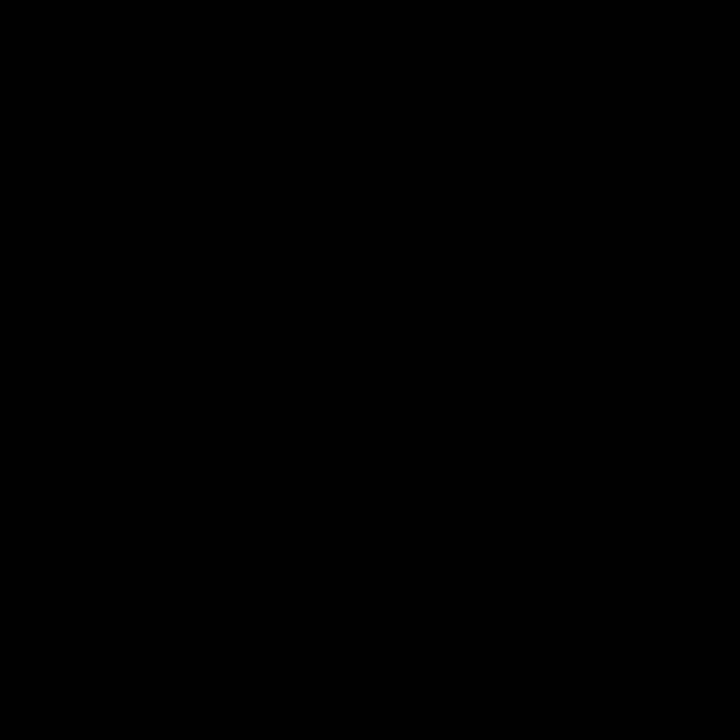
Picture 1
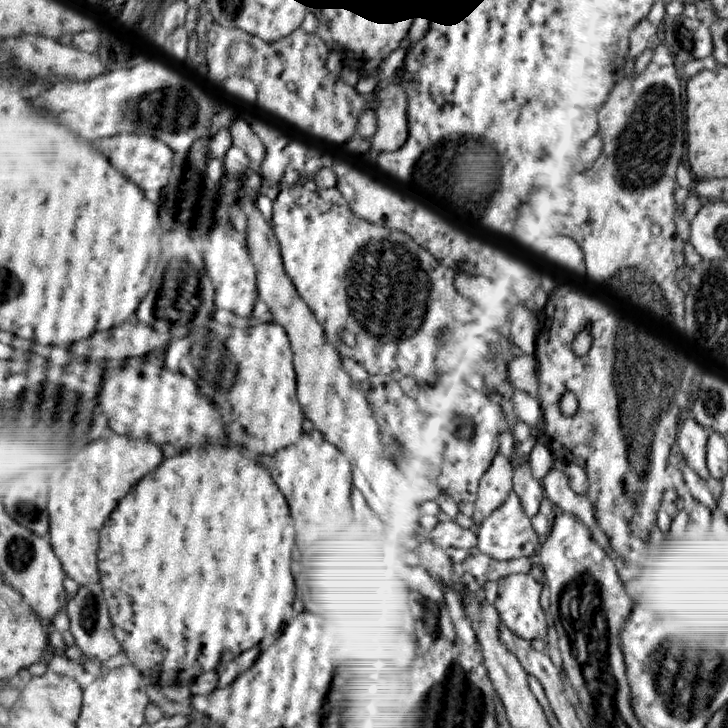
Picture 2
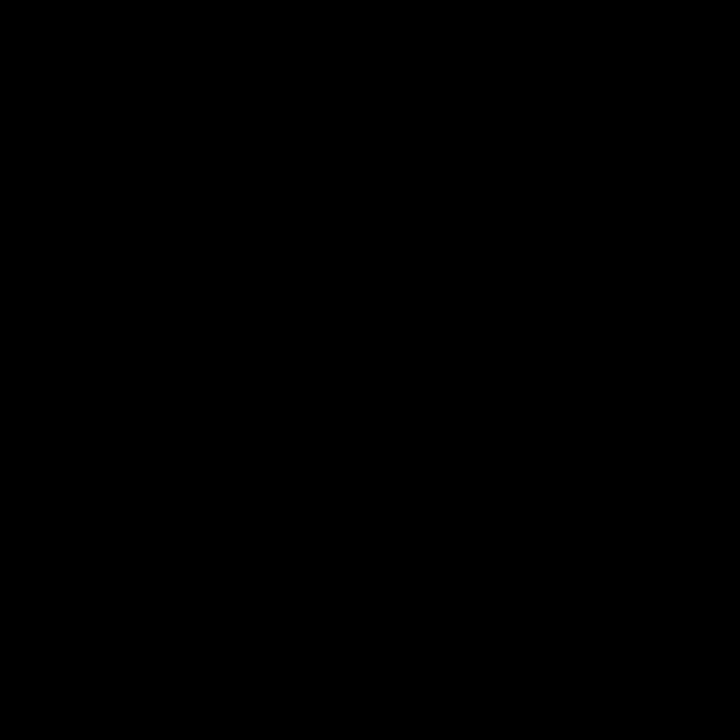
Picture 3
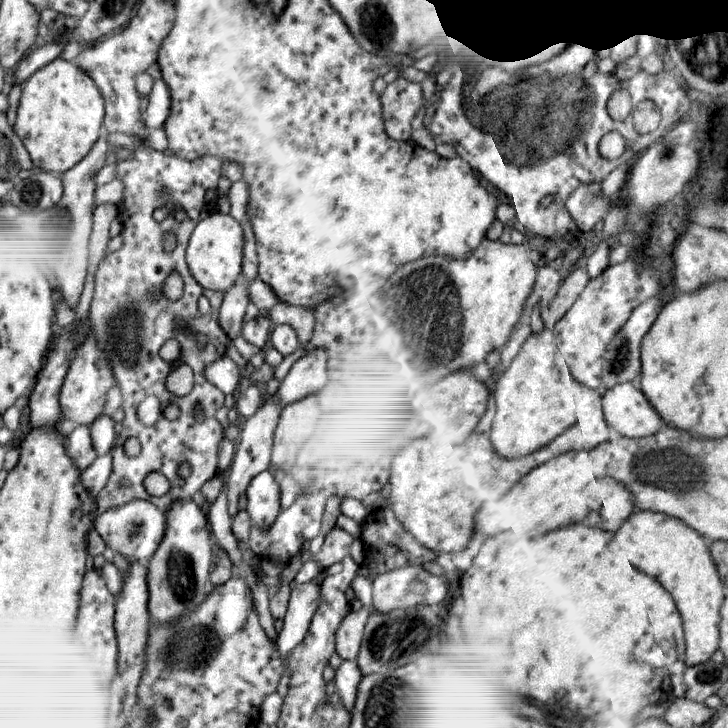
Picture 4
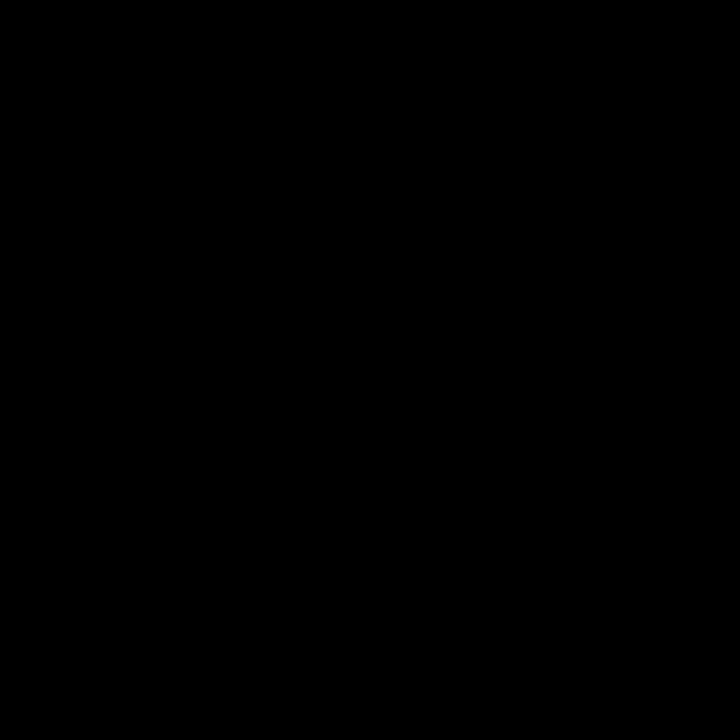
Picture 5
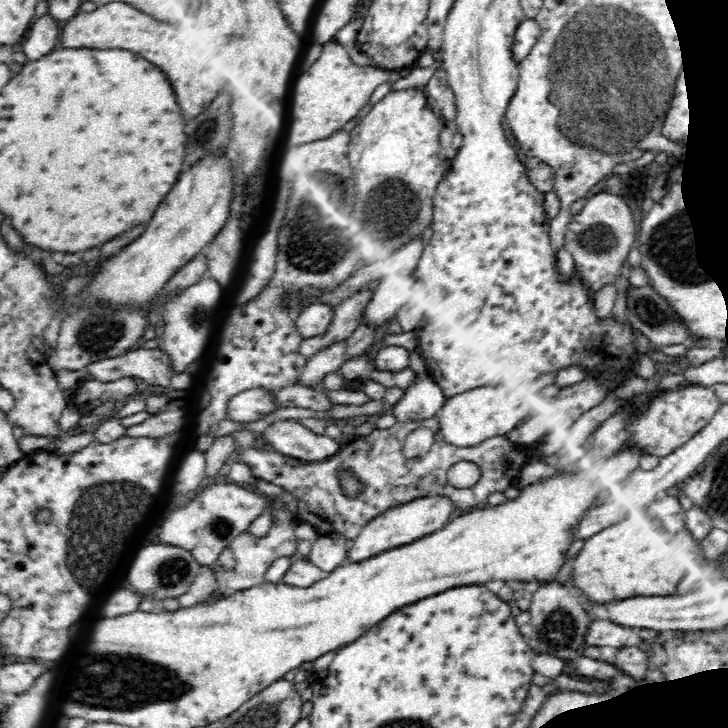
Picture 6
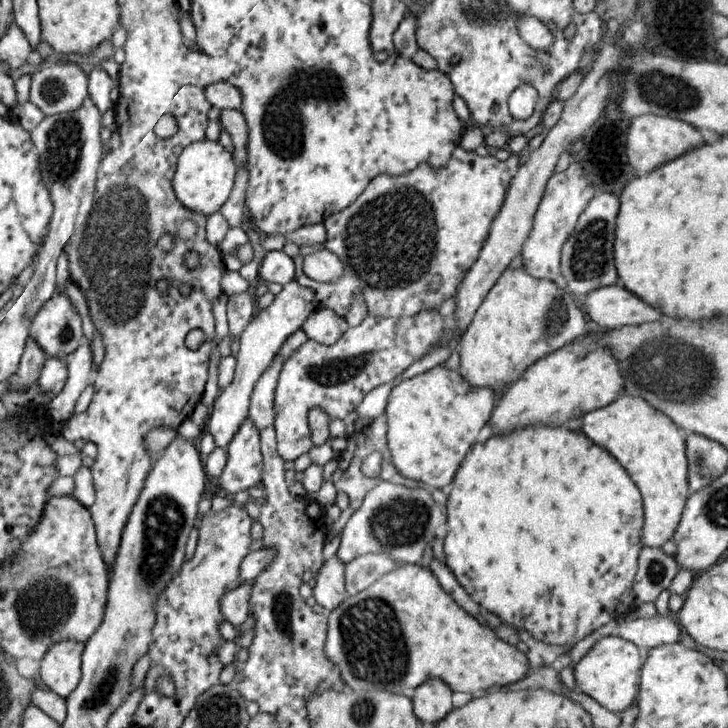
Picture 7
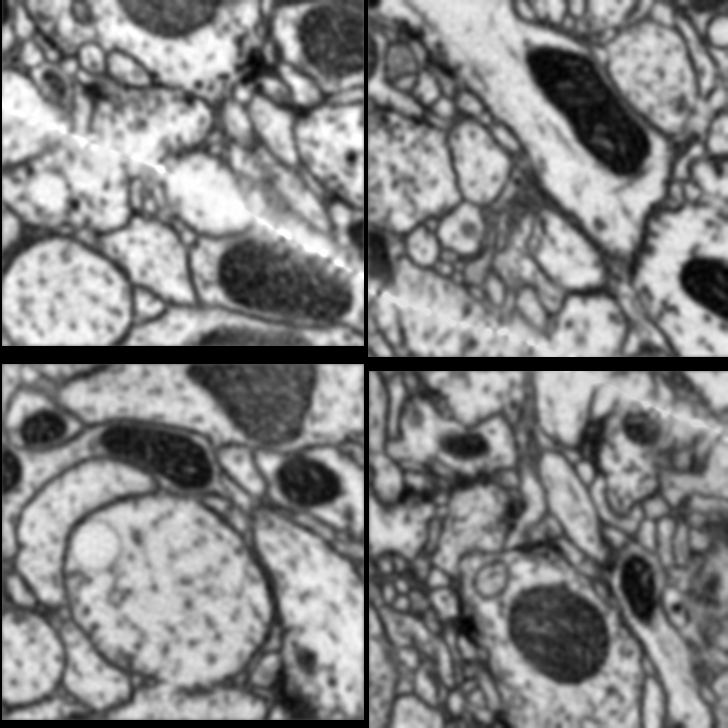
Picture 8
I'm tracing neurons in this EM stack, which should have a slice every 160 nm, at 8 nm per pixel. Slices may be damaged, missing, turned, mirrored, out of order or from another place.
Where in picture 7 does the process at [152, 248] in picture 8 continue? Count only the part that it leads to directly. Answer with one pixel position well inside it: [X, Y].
[521, 319]

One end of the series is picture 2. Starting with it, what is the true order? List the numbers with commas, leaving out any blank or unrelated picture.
2, 7, 4, 6, 8

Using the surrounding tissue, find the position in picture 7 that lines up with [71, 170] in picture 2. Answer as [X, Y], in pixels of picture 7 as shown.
[705, 147]

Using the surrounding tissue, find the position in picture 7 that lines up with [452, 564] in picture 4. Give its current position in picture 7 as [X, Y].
[435, 495]

